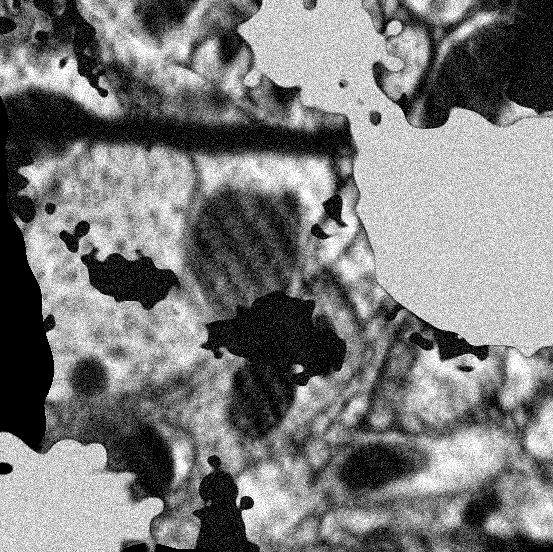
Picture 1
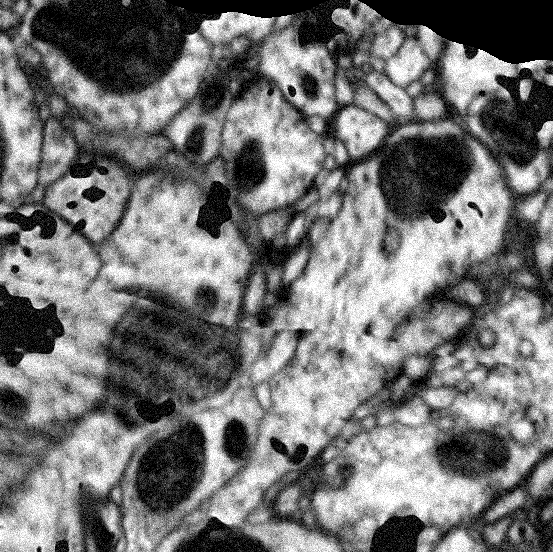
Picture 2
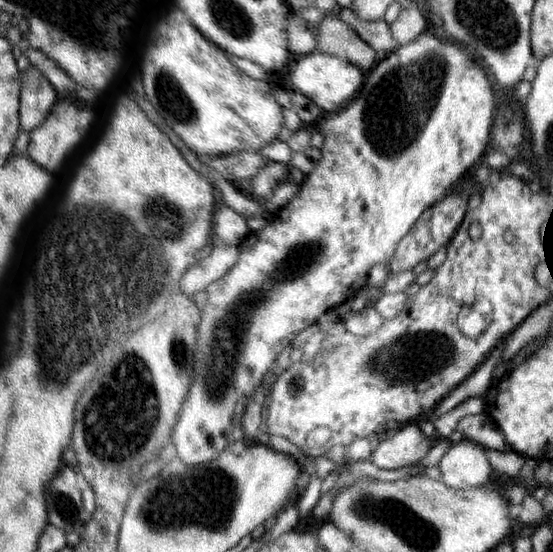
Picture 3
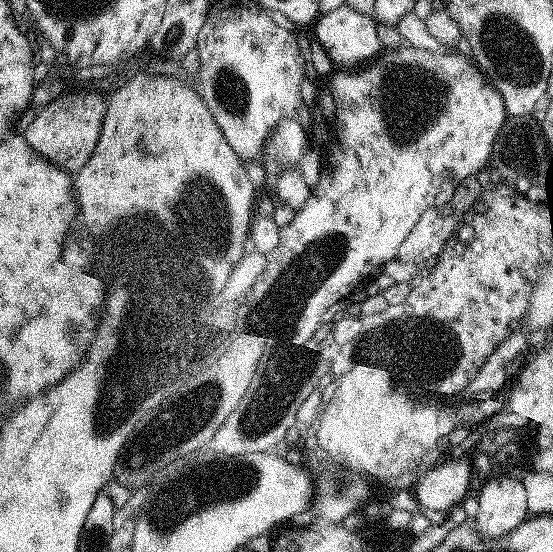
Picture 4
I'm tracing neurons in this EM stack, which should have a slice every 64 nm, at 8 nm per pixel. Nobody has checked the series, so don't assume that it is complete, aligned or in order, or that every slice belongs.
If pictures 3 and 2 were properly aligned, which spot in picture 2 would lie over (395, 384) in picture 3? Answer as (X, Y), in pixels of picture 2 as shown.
(444, 479)

